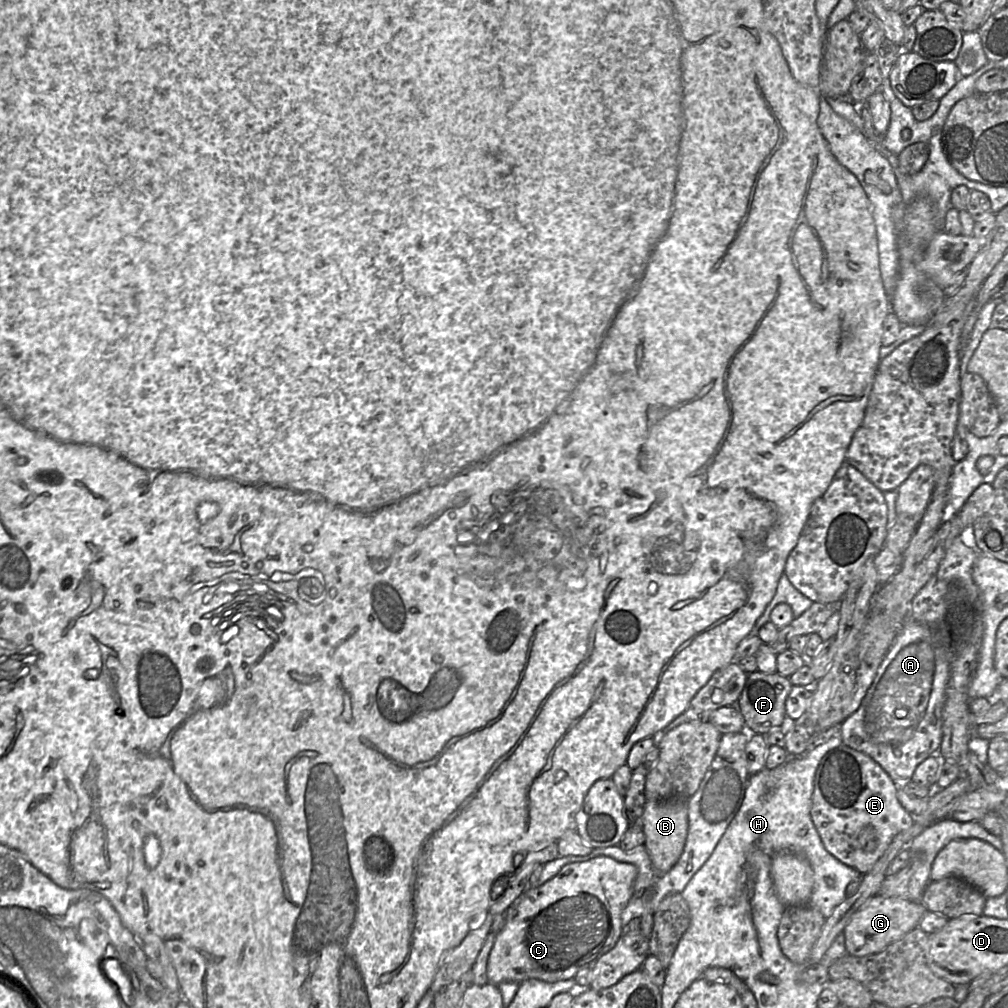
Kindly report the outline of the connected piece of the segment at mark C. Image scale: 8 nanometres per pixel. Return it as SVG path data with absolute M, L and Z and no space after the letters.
M597 856L584 862L565 865L553 878L538 887L529 887L506 911L506 920L496 934L487 964L488 983L521 983L538 979L548 983L573 979L583 967L592 968L595 962L615 947L624 933L622 912L633 895L637 867L608 856Z

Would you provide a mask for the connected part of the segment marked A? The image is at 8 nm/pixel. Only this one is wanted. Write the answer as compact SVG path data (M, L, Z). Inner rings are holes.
M911 607L909 618L878 667L859 708L840 726L842 744L870 756L896 785L911 781L916 767L932 754L938 754L942 740L942 712L950 674L948 655L939 642L937 631L912 620Z

